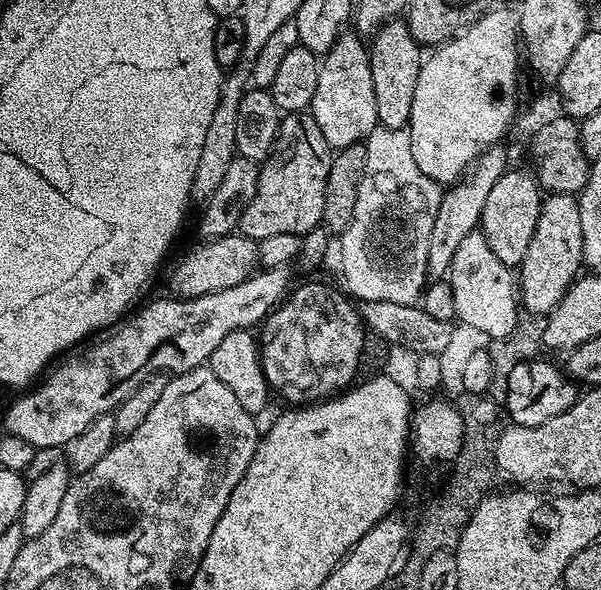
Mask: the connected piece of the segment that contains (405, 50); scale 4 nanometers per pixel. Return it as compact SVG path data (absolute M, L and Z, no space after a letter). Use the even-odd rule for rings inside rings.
M396 19L379 28L370 42L373 91L377 99L379 125L385 129L402 129L411 120L413 91L417 91L417 75L421 75L425 57L419 42L413 39L406 20Z

